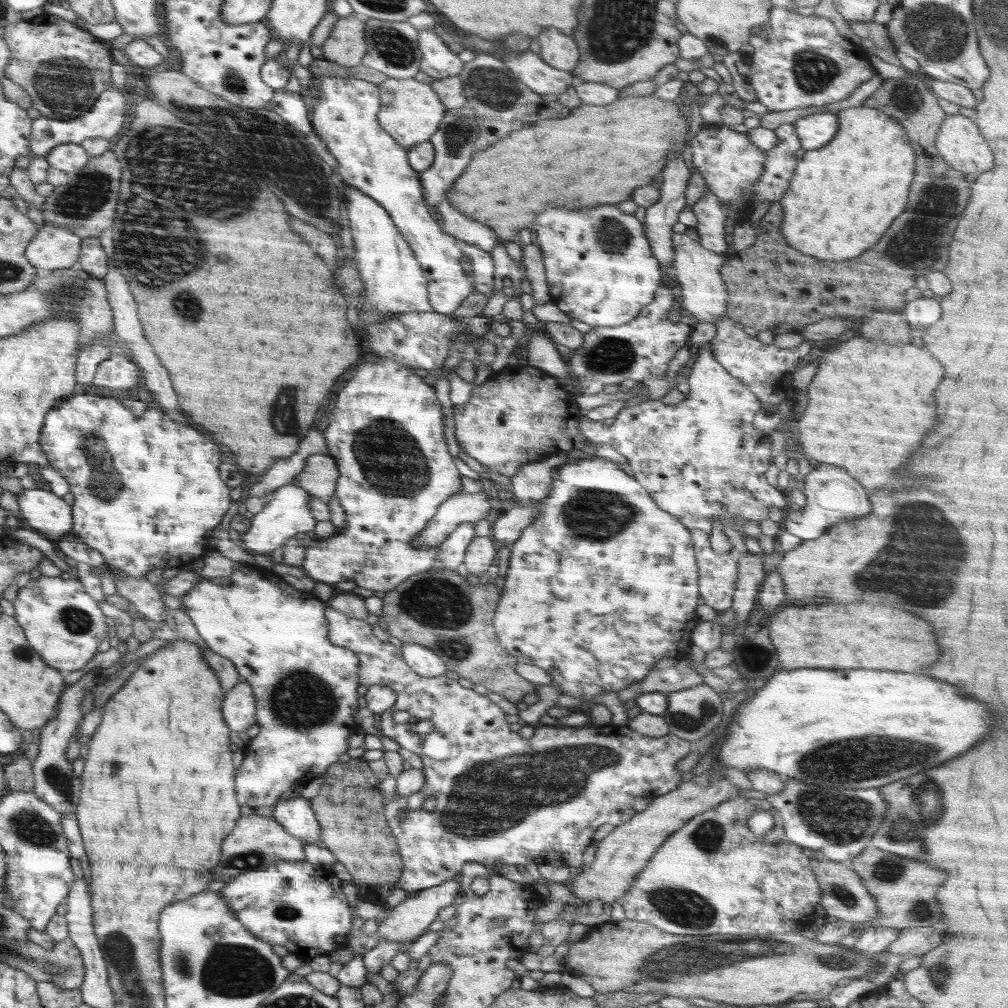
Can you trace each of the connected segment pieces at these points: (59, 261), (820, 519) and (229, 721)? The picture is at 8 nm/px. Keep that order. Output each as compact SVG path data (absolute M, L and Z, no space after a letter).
M44 223L42 228L36 233L36 238L28 243L27 258L34 268L46 268L46 270L56 270L60 268L70 268L78 261L80 253L80 243L82 239L72 234L62 226Z
M818 464L804 477L806 505L799 511L791 511L792 517L781 523L790 534L804 540L818 538L828 527L834 524L866 516L872 512L866 490L843 468Z
M239 682L224 695L222 714L230 731L246 732L256 722L256 698L247 682Z

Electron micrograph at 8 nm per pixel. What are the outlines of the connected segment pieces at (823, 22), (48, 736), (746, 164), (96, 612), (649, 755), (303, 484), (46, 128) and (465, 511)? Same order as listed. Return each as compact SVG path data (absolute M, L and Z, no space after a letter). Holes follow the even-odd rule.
M773 6L768 19L768 32L764 36L751 36L748 42L754 47L750 56L750 72L748 78L758 101L771 111L792 110L807 106L823 106L848 98L858 86L868 82L875 76L868 58L868 52L861 46L852 44L850 40L839 35L832 21L812 14L800 15L782 7Z
M93 668L84 674L76 683L63 688L62 699L59 700L59 712L55 718L41 728L41 741L39 742L39 752L34 763L32 763L34 788L33 792L40 800L47 801L47 804L62 814L75 814L80 804L80 792L83 788L83 781L80 775L76 775L73 765L66 759L66 748L72 735L82 719L80 714L80 701L84 699L86 691L93 691L98 684L107 678L104 668Z
M723 124L719 128L704 128L690 140L693 165L698 168L707 188L720 200L720 203L736 202L748 198L750 186L762 176L767 153L760 150L747 133L730 130Z
M88 566L88 588L84 588L84 580L41 575L35 582L19 588L11 604L31 647L48 665L65 674L86 663L92 664L92 660L100 656L100 644L114 635L114 623L108 624L108 612L104 612L104 604L100 604L100 600L105 599L100 577Z
M328 602L323 604L330 641L353 649L358 655L358 683L367 687L374 684L389 686L396 691L396 705L381 715L382 734L417 754L424 765L424 786L414 795L396 798L385 806L385 818L396 838L403 865L397 886L408 897L440 886L446 880L457 879L465 862L480 862L489 874L497 875L492 866L497 862L515 866L550 864L554 867L581 867L582 855L592 844L598 827L625 824L632 816L643 812L657 796L672 792L682 783L682 773L676 769L676 762L692 752L694 744L690 741L670 733L658 738L644 736L628 726L613 724L590 727L539 724L534 735L524 739L518 733L510 732L505 712L486 695L465 688L445 674L430 678L416 674L404 662L402 651L389 641L380 641L371 633L366 620L350 618L329 606ZM400 710L410 714L410 719L402 724L392 719L392 714ZM422 720L432 722L433 734L446 734L438 748L442 748L448 758L442 758L437 751L432 758L430 754L422 754L422 748L430 748L429 736L412 731L412 726ZM447 740L450 740L450 748L441 745ZM428 798L435 805L433 809L423 808ZM400 812L406 814L404 820L399 818Z
M318 453L307 459L303 472L295 478L302 490L327 504L335 494L338 476L339 471L334 460L328 454Z
M112 87L99 96L98 102L84 116L66 120L52 120L41 115L35 119L34 127L32 128L30 138L32 154L44 157L54 147L59 147L66 143L80 144L80 142L88 138L112 138L114 134L118 134L118 130L124 124L124 110L126 110L126 94L124 94L124 90L120 91Z
M484 490L449 496L438 506L428 526L412 540L412 545L414 548L438 548L460 524L482 520L493 513L494 508Z

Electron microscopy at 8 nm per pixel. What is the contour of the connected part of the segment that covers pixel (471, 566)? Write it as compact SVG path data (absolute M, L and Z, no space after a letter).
M475 536L466 549L463 564L469 574L479 575L486 572L497 557L497 547L491 536Z

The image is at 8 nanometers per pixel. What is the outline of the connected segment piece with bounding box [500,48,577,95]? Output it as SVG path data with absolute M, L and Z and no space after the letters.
M506 48L506 52L500 59L530 90L541 95L562 94L568 86L573 86L577 82L571 72L548 66L539 54L530 50L522 52L520 56L514 56Z

